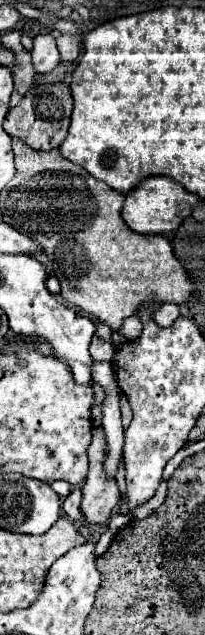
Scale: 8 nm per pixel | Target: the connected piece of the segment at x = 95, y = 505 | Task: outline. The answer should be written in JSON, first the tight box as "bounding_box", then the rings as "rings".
{"bounding_box":[83,428,121,524],"rings":[[[103,428],[93,430],[93,442],[89,446],[89,474],[83,484],[83,514],[87,522],[101,524],[107,522],[111,512],[119,506],[121,492],[117,486],[117,480],[105,474],[103,462],[105,462],[105,450],[107,440],[103,434]]]}

